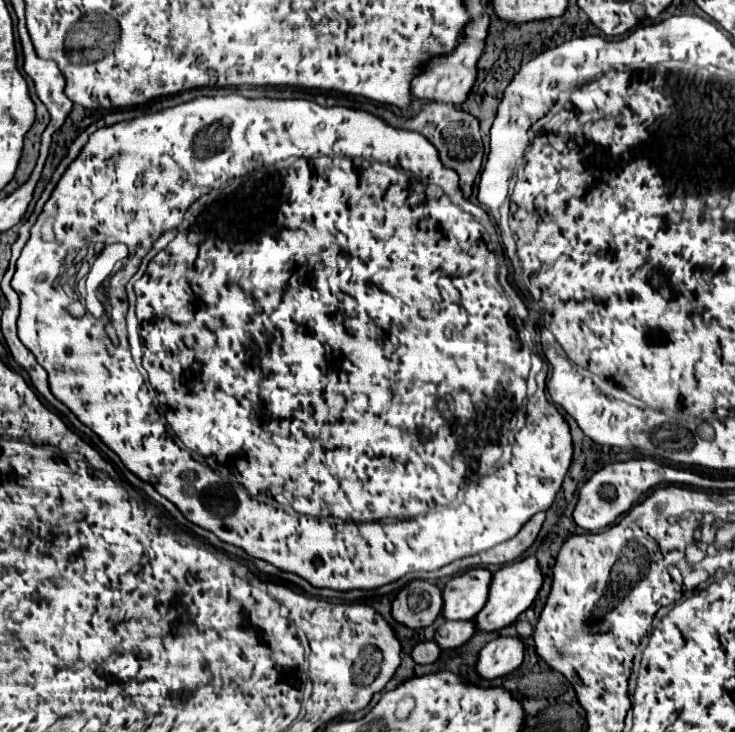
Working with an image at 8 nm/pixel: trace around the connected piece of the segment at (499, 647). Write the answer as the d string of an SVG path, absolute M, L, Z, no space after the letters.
M495 638L477 658L475 672L483 680L495 680L519 668L523 662L523 644L519 638Z

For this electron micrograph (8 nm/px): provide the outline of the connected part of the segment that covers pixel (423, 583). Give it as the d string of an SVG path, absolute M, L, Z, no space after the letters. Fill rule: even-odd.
M411 580L409 584L405 584L391 606L391 616L411 628L425 628L429 626L443 608L443 598L441 598L441 590L427 582L427 580Z

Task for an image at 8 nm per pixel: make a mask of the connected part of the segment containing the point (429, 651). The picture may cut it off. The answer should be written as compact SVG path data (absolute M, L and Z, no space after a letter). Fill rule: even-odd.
M429 640L429 642L419 642L413 648L411 658L415 660L415 664L421 664L423 666L423 664L433 664L439 658L439 654L441 654L439 646L433 640Z

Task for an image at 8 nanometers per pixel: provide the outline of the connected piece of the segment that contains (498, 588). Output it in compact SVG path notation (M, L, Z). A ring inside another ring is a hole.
M533 556L507 564L501 570L497 570L491 578L487 604L483 606L483 610L479 614L475 614L475 630L477 632L495 632L495 630L501 630L501 628L513 624L517 620L517 616L533 604L541 584L543 584L543 576L541 576L539 564Z

